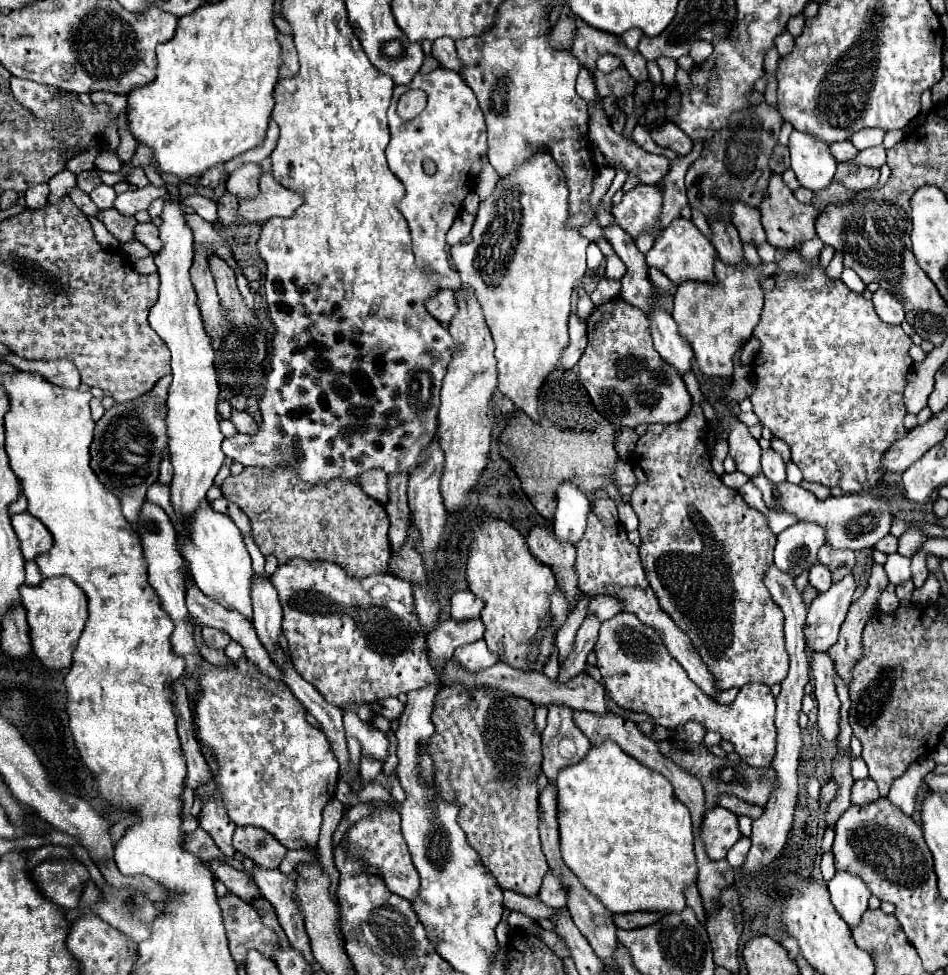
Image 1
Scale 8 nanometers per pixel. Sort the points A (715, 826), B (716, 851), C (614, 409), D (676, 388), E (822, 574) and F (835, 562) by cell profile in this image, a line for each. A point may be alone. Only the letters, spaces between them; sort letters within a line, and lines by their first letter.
A B
C D
E
F

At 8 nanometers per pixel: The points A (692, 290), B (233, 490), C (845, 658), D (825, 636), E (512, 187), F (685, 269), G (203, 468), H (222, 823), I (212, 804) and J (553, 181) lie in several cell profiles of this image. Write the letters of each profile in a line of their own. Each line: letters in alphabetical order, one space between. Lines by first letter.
A
B
C
D
E J
F
G
H I

